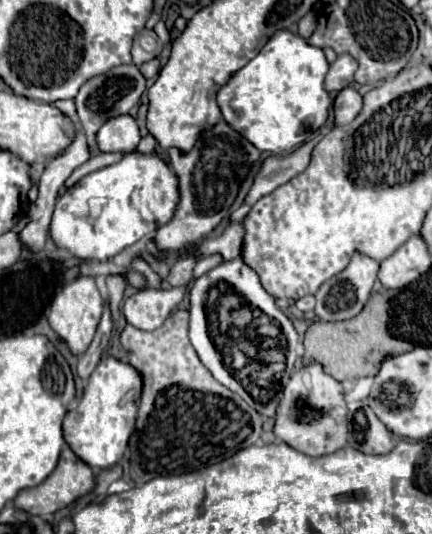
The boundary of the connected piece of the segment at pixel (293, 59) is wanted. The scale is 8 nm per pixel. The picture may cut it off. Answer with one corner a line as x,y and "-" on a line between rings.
276,31
262,51
234,73
218,91
218,107
230,127
246,137
260,151
286,155
320,129
330,111
330,95
324,89
328,61
324,51
312,47
300,35

